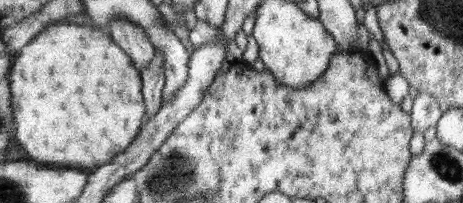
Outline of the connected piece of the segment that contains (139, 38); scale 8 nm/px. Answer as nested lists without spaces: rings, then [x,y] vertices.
[[[116,18],[110,22],[110,34],[112,34],[112,40],[130,56],[130,60],[134,62],[134,68],[140,68],[140,72],[154,60],[156,48],[142,26]]]

